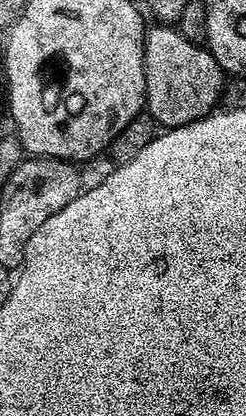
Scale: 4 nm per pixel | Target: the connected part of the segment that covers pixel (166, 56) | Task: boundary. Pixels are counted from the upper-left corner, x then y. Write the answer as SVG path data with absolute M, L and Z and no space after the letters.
M151 24L143 36L145 84L147 85L146 113L160 127L184 126L212 113L220 105L225 71L210 49L200 43L185 40L171 24Z

